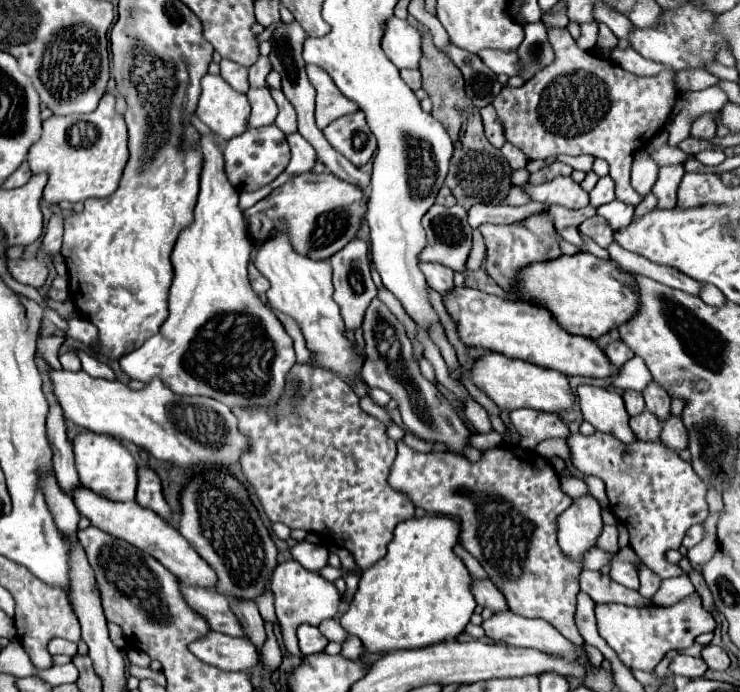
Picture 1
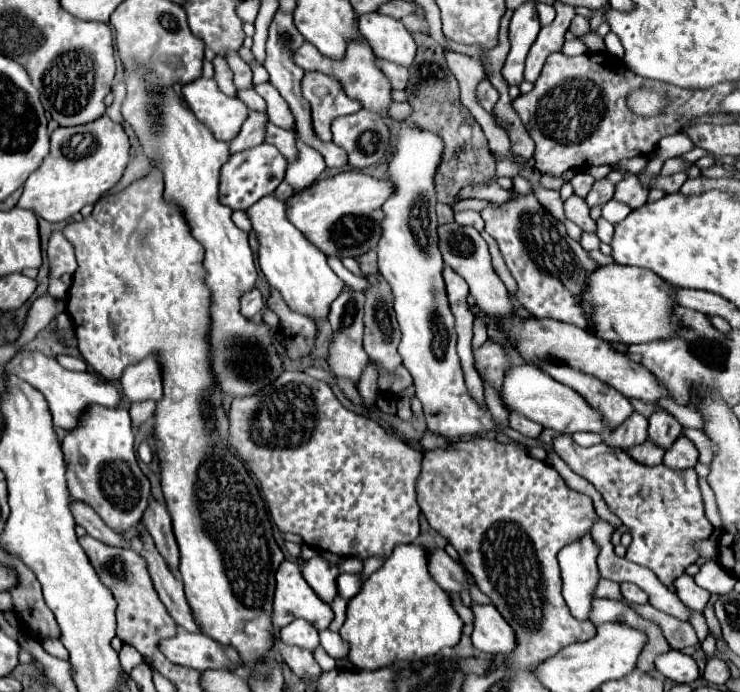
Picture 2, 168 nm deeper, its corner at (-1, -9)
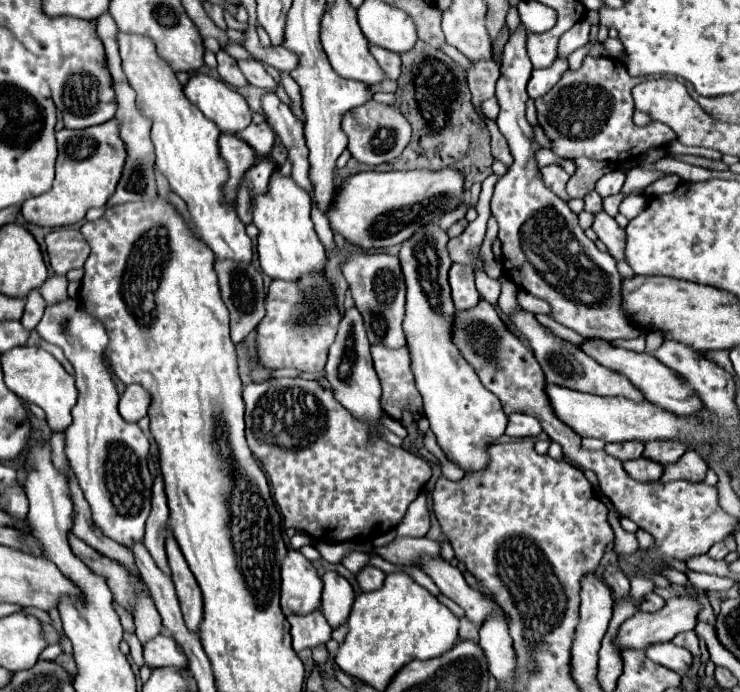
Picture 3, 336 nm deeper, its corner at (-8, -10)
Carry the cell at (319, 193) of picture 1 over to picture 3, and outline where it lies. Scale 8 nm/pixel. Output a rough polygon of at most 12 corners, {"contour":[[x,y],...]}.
{"contour":[[358,172],[328,210],[364,248],[468,202],[464,174]]}

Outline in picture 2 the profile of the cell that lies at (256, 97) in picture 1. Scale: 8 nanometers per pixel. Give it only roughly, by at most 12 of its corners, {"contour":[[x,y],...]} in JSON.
{"contour":[[251,111],[239,135],[229,143],[231,153],[265,141],[267,113]]}

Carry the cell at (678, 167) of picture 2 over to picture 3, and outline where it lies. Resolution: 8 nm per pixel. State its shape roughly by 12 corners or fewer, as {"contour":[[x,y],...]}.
{"contour":[[622,192],[604,198],[604,210],[610,216],[618,214],[624,200]]}

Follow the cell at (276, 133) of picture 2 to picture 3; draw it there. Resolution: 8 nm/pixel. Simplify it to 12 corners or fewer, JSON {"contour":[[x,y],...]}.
{"contour":[[266,122],[236,134],[256,154],[270,154],[274,132]]}

